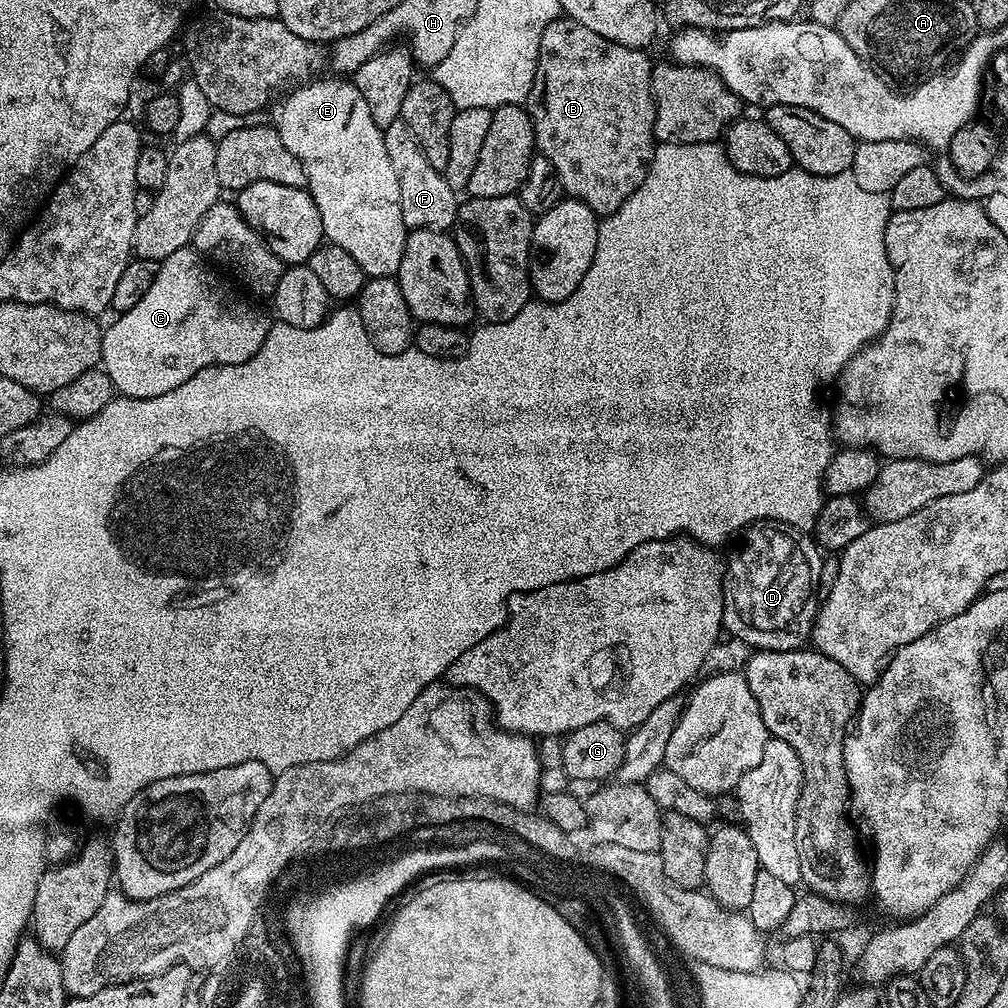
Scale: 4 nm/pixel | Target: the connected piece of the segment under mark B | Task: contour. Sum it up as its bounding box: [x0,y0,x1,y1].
[526,18,658,218]

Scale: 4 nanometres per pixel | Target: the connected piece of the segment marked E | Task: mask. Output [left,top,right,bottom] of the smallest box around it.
[276,77,408,277]

